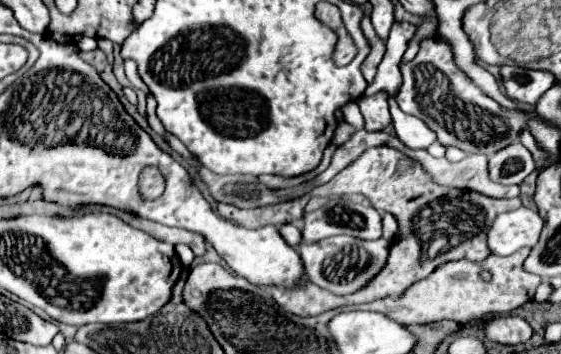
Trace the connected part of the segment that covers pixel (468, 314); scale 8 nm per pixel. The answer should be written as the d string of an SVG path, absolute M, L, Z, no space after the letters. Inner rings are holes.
M519 249L517 253L507 255L507 257L491 253L487 259L479 261L479 263L473 263L467 259L449 261L445 265L439 265L429 277L417 281L403 295L375 299L373 303L355 305L353 309L365 309L385 313L385 315L389 313L403 325L411 325L411 323L423 325L423 323L435 323L435 321L443 321L443 319L453 319L461 325L467 325L467 323L479 325L487 317L511 313L517 307L521 307L533 299L537 285L541 283L541 277L527 273L523 269L523 261L527 259L527 255L529 255L529 249ZM481 271L489 271L491 279L483 281Z

